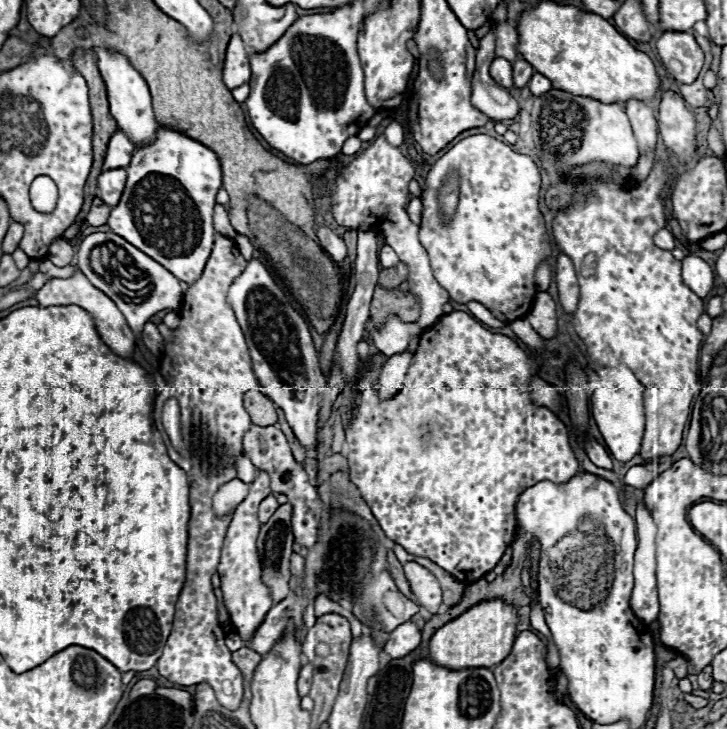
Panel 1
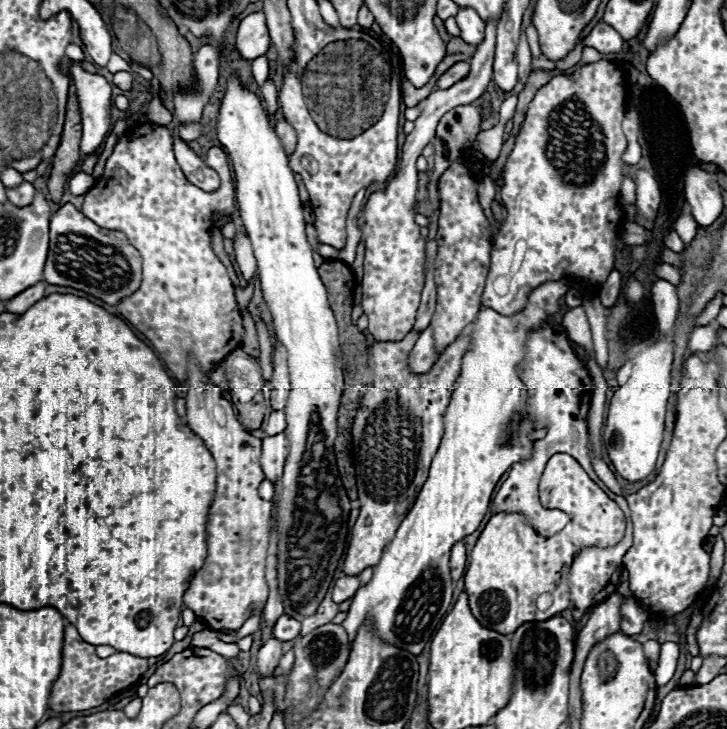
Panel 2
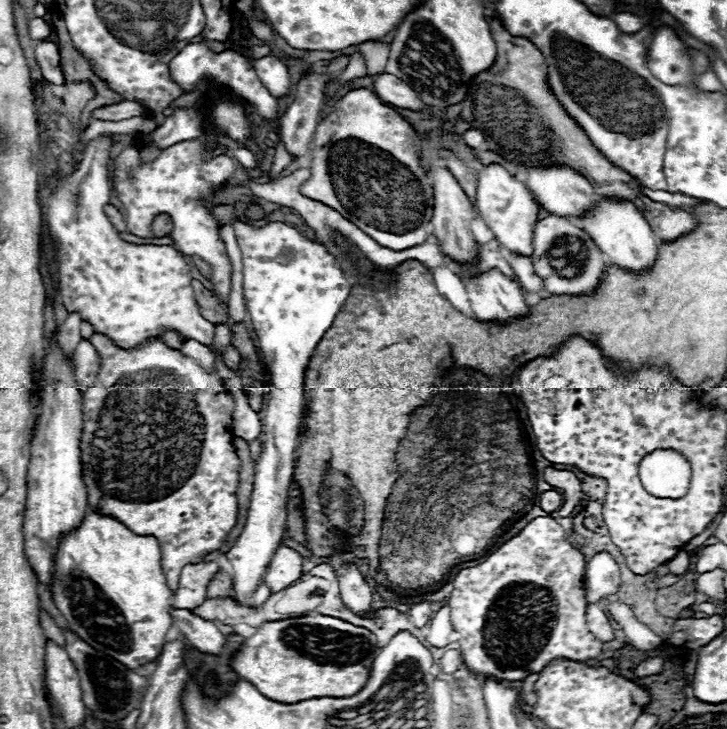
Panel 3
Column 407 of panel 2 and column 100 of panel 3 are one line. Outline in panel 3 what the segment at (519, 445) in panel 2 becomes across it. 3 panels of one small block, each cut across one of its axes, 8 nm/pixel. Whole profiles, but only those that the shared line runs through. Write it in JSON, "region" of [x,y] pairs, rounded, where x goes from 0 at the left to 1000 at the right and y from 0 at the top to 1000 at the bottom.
{"region":[[[124,702],[113,722],[85,741],[74,798],[77,834],[110,875],[132,886],[132,892],[171,908],[176,916],[195,916],[217,903],[228,881],[228,867],[237,859],[234,820],[237,812],[220,779],[220,749],[215,738],[187,735],[162,713]]]}

